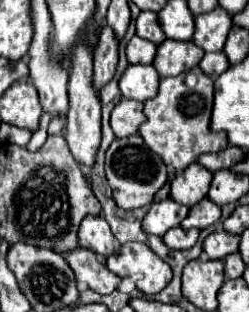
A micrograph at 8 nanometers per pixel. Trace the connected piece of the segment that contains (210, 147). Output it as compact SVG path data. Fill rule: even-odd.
M199 67L191 69L191 73L197 75L195 89L189 89L185 85L185 73L161 79L159 93L153 99L145 101L147 121L139 127L145 145L151 151L155 151L165 165L171 165L177 171L183 171L185 167L195 163L197 157L203 153L217 153L227 147L227 135L211 133L209 129L211 107L213 107L213 79L207 77Z

